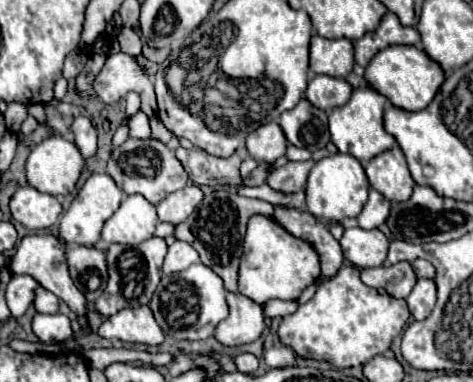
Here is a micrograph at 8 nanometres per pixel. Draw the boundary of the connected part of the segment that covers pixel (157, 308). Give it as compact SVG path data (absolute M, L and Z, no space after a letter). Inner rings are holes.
M191 264L183 272L161 278L161 284L153 294L149 308L153 310L153 316L165 334L173 336L175 340L193 340L191 330L197 332L205 326L215 328L221 320L227 318L229 310L227 310L225 296L227 296L227 290L223 288L223 280L211 268L203 264ZM191 318L195 318L195 322L181 324L183 320L191 320Z

